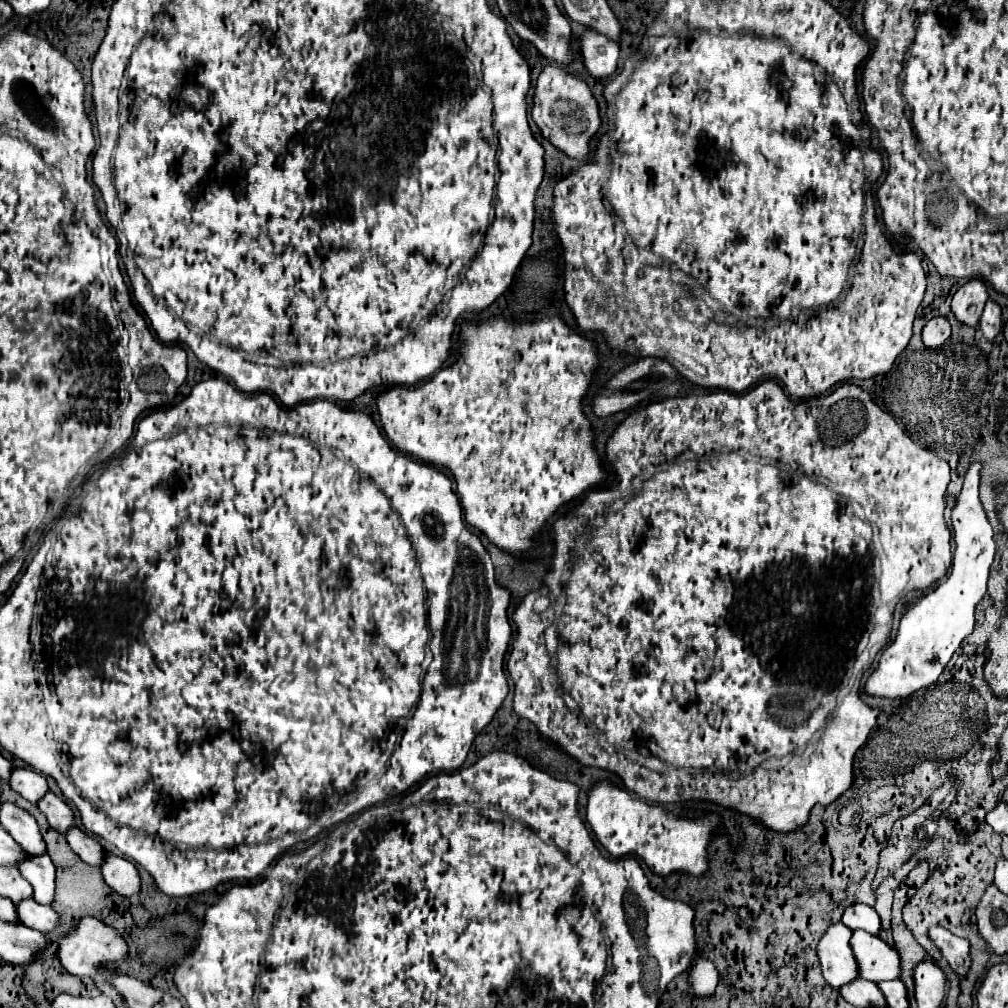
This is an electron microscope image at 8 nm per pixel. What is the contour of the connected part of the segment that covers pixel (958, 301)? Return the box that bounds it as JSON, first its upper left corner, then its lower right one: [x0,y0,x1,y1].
[952,279,988,327]

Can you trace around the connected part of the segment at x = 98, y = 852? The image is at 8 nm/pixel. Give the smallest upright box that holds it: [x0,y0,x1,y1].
[66,827,102,867]

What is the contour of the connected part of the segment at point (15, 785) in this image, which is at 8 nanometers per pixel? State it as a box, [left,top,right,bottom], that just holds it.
[8,769,48,803]

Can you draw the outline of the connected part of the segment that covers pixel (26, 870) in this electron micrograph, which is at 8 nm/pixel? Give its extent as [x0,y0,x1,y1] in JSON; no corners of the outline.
[16,853,56,905]

